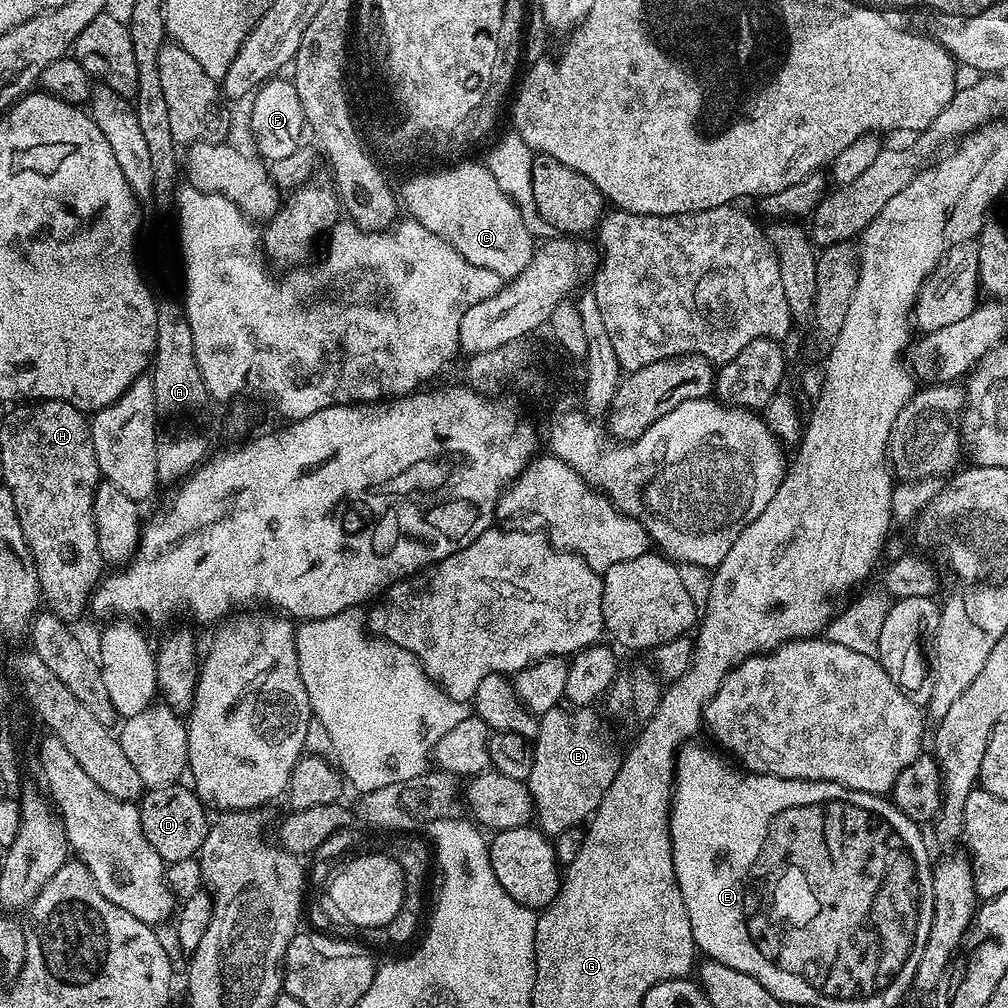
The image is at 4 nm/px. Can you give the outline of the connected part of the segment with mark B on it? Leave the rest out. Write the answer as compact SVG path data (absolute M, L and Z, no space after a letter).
M557 706L539 717L540 729L534 738L532 765L526 777L528 793L532 795L534 820L541 832L549 838L555 838L566 830L583 825L602 802L610 782L620 769L621 749L612 748L606 737L600 736L600 720L588 706L573 710L568 706Z

